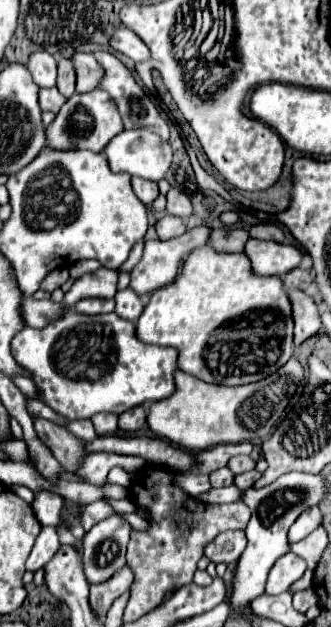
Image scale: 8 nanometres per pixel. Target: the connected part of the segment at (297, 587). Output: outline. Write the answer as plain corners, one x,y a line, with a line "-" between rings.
309,569
306,570
302,578
290,586
290,590
294,593
302,590
306,590
312,587
314,584
314,574

